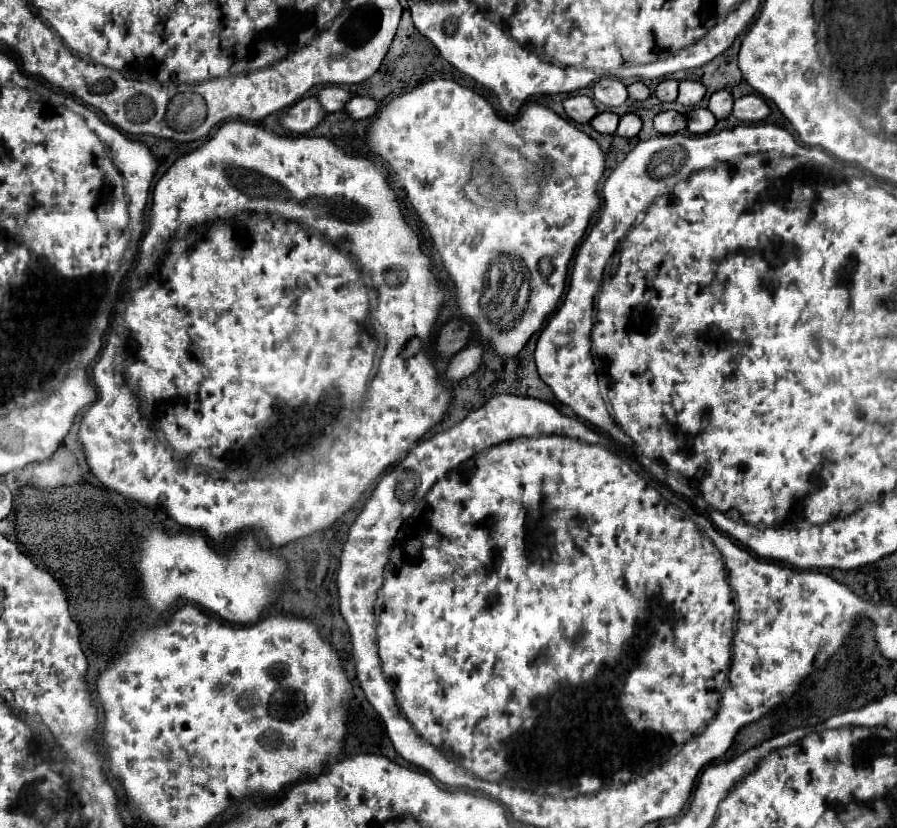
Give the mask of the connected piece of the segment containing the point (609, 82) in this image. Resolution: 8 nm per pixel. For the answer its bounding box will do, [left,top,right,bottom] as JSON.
[593,77,627,107]

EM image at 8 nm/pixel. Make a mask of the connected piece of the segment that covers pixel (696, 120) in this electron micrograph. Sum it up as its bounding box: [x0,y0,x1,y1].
[687,107,717,135]

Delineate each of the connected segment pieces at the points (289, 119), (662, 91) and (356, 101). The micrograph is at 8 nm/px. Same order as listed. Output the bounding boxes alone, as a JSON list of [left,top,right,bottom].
[[279,97,323,133],[655,79,677,101],[345,97,377,119]]

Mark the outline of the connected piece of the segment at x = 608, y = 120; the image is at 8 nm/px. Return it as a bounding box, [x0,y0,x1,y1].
[591,111,619,133]

